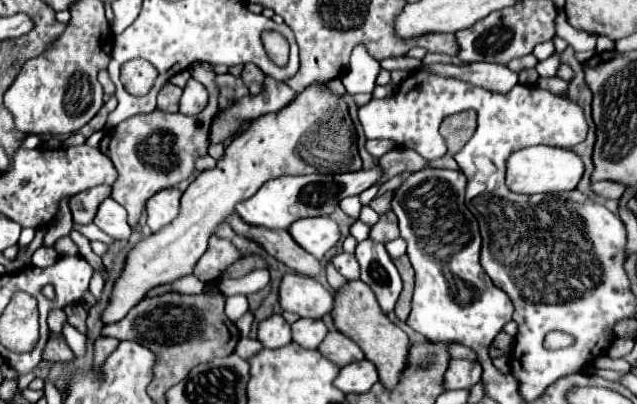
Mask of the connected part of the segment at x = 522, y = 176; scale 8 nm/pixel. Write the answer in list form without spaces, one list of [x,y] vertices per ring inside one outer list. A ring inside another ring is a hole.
[[[529,146],[509,156],[505,184],[511,192],[517,194],[563,192],[563,190],[573,190],[579,184],[581,176],[583,176],[583,162],[573,150],[553,148],[553,146]]]

